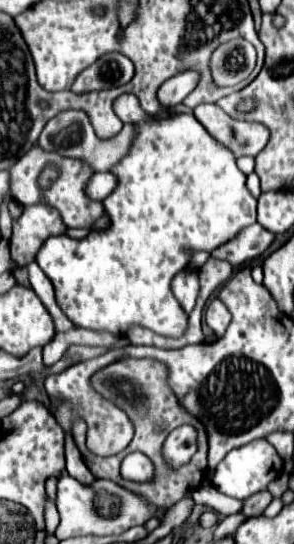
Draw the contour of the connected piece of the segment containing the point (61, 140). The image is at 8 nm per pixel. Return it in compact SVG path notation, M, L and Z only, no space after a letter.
M65 110L65 112L57 114L55 118L51 118L45 124L37 146L45 152L59 152L61 156L77 158L81 162L87 162L95 172L107 172L119 156L127 154L127 148L131 144L131 136L133 136L131 128L125 128L121 134L117 134L109 140L101 140L101 138L97 138L97 134L93 130L93 124L91 124L89 116L83 110Z

